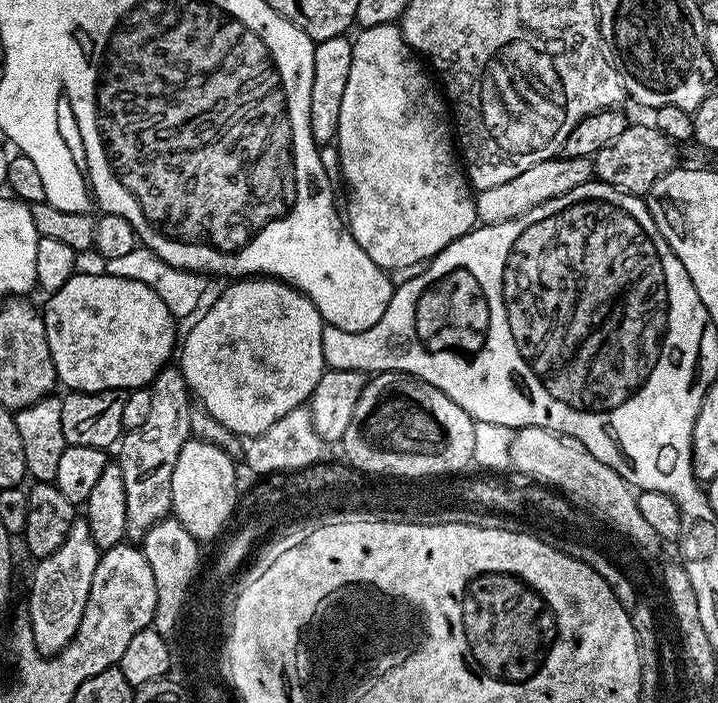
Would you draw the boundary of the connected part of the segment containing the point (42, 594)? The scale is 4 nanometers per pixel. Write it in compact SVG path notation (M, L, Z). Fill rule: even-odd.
M77 522L72 533L46 559L39 561L32 572L32 585L28 588L28 613L26 619L32 627L34 642L41 656L57 656L72 641L82 614L86 610L86 598L90 594L90 582L94 582L94 570L100 561L101 549L88 533L88 525Z

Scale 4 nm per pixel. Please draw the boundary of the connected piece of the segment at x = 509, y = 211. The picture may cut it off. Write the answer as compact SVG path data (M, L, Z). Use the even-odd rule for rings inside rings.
M561 155L559 158L543 160L530 166L530 170L522 170L522 174L518 174L517 178L477 193L477 219L485 224L509 221L510 218L521 216L526 210L530 210L550 198L558 198L562 194L574 190L574 186L582 186L587 180L593 179L593 176L594 164L587 156L570 158Z

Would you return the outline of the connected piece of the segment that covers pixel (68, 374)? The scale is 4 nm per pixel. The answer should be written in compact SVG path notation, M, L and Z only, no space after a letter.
M77 271L76 275L71 276L66 282L66 286L62 286L56 292L51 293L47 297L48 305L42 308L44 318L44 329L46 330L46 342L50 346L50 358L54 358L54 366L56 367L56 379L61 385L65 384L65 389L75 390L78 392L101 392L102 390L110 390L111 388L119 388L121 390L131 390L133 388L142 388L151 385L152 379L156 377L169 363L168 360L173 359L174 353L178 348L178 336L176 340L176 324L177 317L166 306L166 302L162 302L162 298L158 298L158 294L154 294L154 290L150 290L150 286L146 286L142 282L134 282L126 278L118 278L117 276L109 276L101 274L95 276L92 272Z

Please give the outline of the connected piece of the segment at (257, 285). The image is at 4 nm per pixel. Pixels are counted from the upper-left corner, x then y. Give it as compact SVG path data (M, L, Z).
M240 278L229 284L232 285L212 305L209 303L203 309L203 312L205 311L204 317L189 330L188 337L185 340L183 337L182 347L178 352L178 367L184 372L189 393L195 399L196 396L200 399L197 400L199 407L206 409L210 414L214 414L214 418L218 418L218 422L222 422L222 426L234 430L234 434L238 434L242 438L251 438L261 436L263 432L270 430L270 426L274 426L274 422L278 422L278 418L290 414L290 410L307 405L311 401L312 392L318 386L318 382L326 370L324 355L322 354L322 330L326 325L320 317L320 311L314 306L314 302L310 302L310 298L306 298L299 290L293 288L290 284L285 284L282 280L275 278Z

